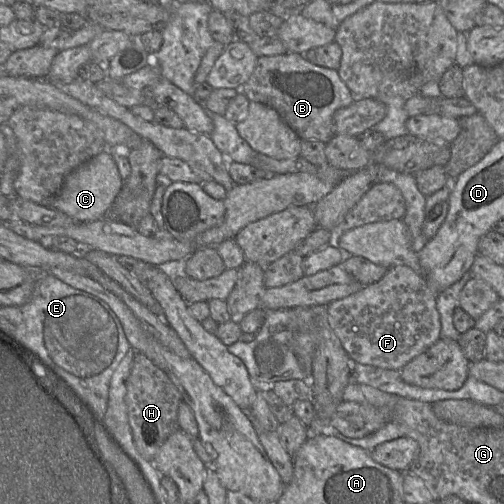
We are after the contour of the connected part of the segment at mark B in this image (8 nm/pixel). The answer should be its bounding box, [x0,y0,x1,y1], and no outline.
[240,53,353,144]

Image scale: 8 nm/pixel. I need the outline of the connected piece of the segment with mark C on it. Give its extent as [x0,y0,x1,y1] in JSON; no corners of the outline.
[48,149,123,222]

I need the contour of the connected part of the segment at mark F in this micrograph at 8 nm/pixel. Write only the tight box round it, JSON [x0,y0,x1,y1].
[327,265,441,370]

